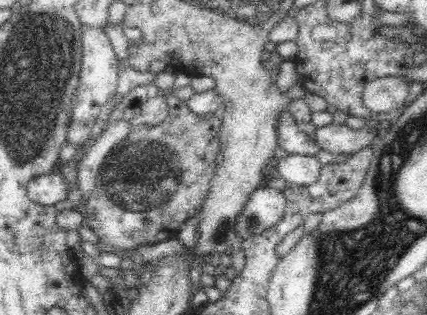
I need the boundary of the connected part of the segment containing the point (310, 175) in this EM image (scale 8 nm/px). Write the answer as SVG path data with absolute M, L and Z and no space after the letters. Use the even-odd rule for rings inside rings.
M287 155L273 160L273 173L292 185L312 184L321 171L323 164L315 155Z

